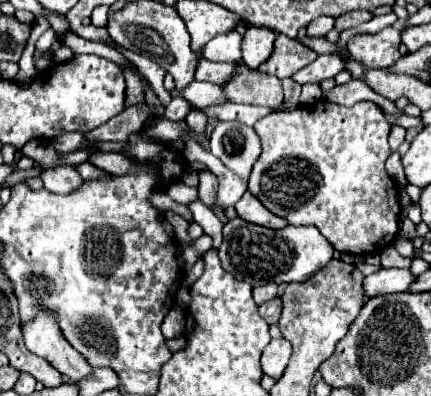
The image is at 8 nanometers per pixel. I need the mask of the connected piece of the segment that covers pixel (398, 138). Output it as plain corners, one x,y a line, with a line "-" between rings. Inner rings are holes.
393,125
392,127
398,127
398,128
392,128
391,132
389,134
389,137
388,137
388,142
389,142
389,145
391,147
391,150
395,151
395,150
398,150
401,143
403,143
405,141
407,130
404,128
399,128
400,126
398,126
398,125

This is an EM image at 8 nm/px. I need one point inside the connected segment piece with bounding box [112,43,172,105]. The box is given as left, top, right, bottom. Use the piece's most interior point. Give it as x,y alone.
149,69

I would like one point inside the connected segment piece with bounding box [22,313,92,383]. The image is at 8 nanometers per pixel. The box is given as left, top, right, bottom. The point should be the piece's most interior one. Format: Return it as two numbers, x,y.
42,336

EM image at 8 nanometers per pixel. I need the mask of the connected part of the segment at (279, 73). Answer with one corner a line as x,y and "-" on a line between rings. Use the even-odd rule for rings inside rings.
278,33
276,41
274,41
274,53
270,55
270,59
266,63
262,63
258,67
258,71
266,73
266,75
274,75
278,79
286,79
286,77
294,75
298,69
312,63
316,57
318,55
314,55
312,49
304,47
296,39
290,39
286,35

